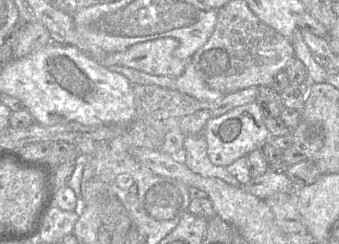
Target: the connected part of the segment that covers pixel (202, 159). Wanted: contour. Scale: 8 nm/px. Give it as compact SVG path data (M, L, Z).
M203 133L187 136L183 142L185 161L183 162L194 173L205 178L219 178L227 184L239 187L241 183L223 166L212 164L207 154L207 142Z

